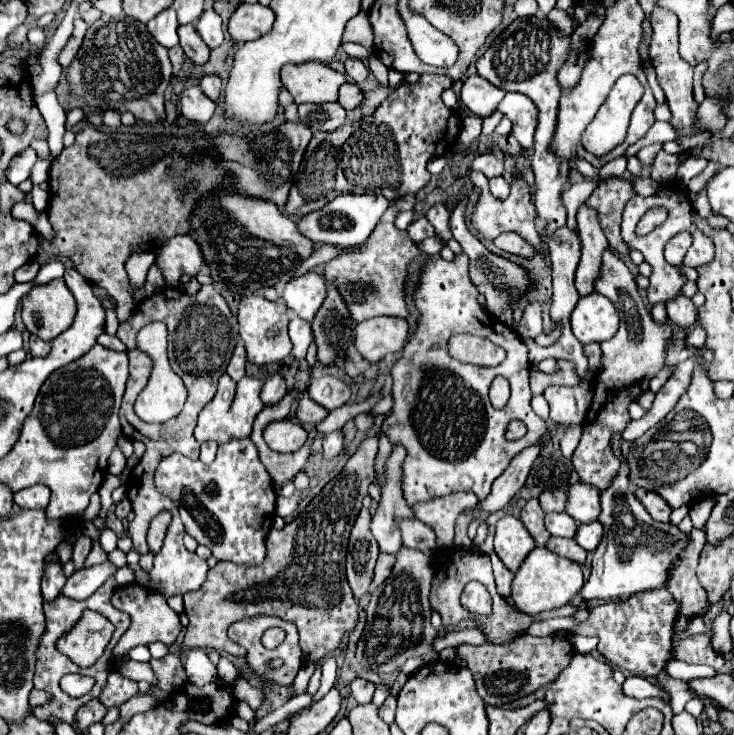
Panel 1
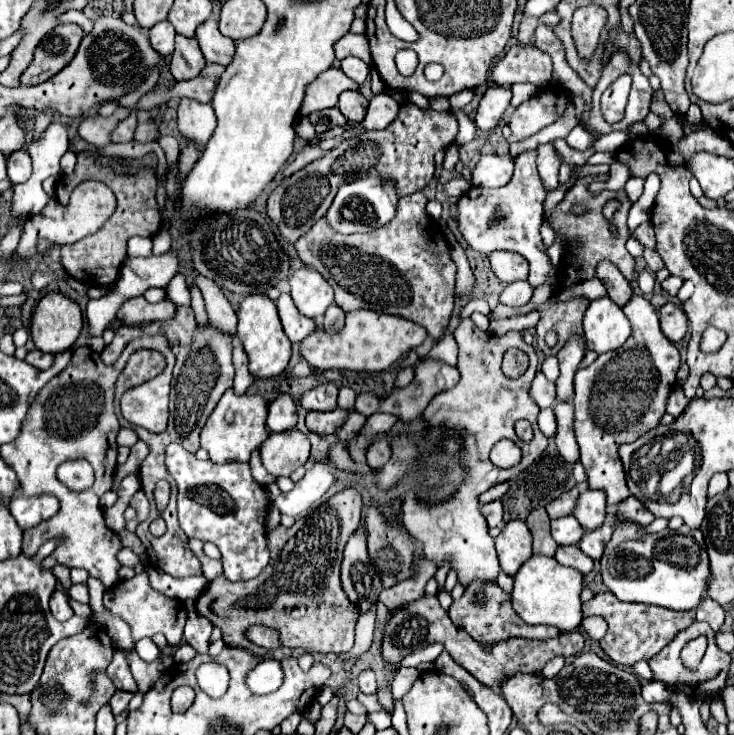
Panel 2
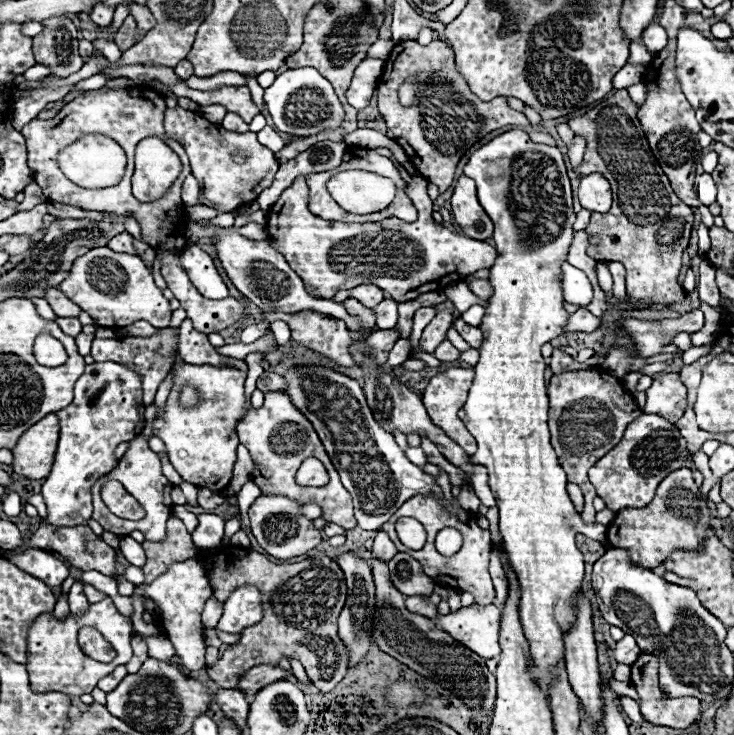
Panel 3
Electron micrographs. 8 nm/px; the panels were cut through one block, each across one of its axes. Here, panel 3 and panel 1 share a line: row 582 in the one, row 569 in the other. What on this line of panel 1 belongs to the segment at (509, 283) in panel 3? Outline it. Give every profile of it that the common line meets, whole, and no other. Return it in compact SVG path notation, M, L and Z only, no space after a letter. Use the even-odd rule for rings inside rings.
M534 548L512 580L512 600L516 608L524 614L540 614L546 610L558 610L566 606L580 592L582 584L584 580L582 580L580 564L572 560L564 560L556 556L554 552L550 552L548 548Z

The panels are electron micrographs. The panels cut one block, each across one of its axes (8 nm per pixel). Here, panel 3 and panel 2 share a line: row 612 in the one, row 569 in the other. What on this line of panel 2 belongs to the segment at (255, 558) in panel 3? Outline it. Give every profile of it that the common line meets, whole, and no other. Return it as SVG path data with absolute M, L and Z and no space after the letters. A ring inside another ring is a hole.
M346 488L336 496L332 496L326 504L322 504L322 508L296 520L292 528L278 526L268 534L270 562L260 572L260 576L236 584L228 582L224 576L218 576L198 598L198 612L208 616L208 620L214 626L222 628L222 636L228 646L242 646L242 648L246 646L254 654L258 648L246 638L246 632L256 624L274 628L280 634L280 644L288 648L302 648L310 654L348 652L354 646L354 624L358 620L358 612L352 604L348 604L348 598L340 588L340 564L348 538L360 526L360 512L362 512L362 496L354 488Z

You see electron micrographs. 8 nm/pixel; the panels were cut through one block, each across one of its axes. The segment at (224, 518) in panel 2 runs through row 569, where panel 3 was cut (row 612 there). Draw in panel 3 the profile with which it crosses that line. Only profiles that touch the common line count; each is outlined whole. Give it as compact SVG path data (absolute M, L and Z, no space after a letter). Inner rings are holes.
M254 584L236 588L224 602L224 614L218 622L218 630L238 634L244 628L262 620L262 592Z

